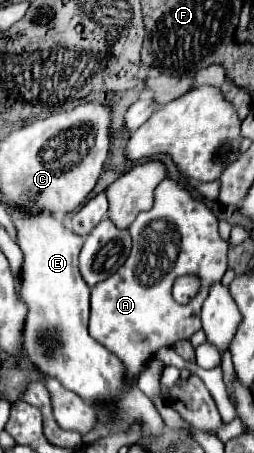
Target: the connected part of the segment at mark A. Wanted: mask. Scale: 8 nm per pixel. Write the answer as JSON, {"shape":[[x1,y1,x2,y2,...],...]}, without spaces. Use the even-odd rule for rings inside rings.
{"shape":[[165,179,155,189,155,205,143,211,129,227,133,237,133,249,125,265,105,281,91,289,91,319,89,333,105,345,113,355,117,355,131,375,141,371,141,365,155,355,159,347,171,347,175,341,189,339,201,329,201,305,207,297,211,283,219,281,227,269,227,241,221,239,217,231,217,217,205,205,203,199,193,195,181,181],[181,275,195,275,201,281,199,293,189,301,189,305,175,303,171,295,173,281]]}

